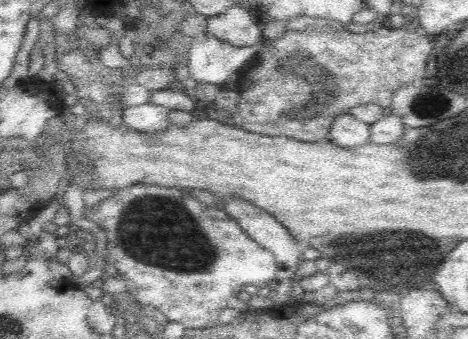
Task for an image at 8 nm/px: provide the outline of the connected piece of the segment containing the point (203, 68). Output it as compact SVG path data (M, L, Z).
M205 32L192 42L187 60L189 76L197 83L221 86L233 72L246 66L256 53L255 44L236 47Z

